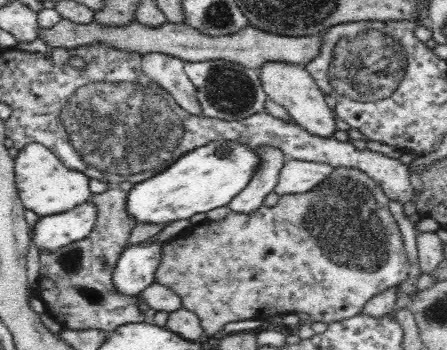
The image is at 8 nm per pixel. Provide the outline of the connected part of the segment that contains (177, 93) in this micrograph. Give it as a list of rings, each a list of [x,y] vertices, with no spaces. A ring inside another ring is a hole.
[[[151,52],[141,58],[142,71],[148,78],[166,89],[184,110],[202,115],[202,107],[196,99],[196,89],[186,75],[184,61],[159,52]]]

